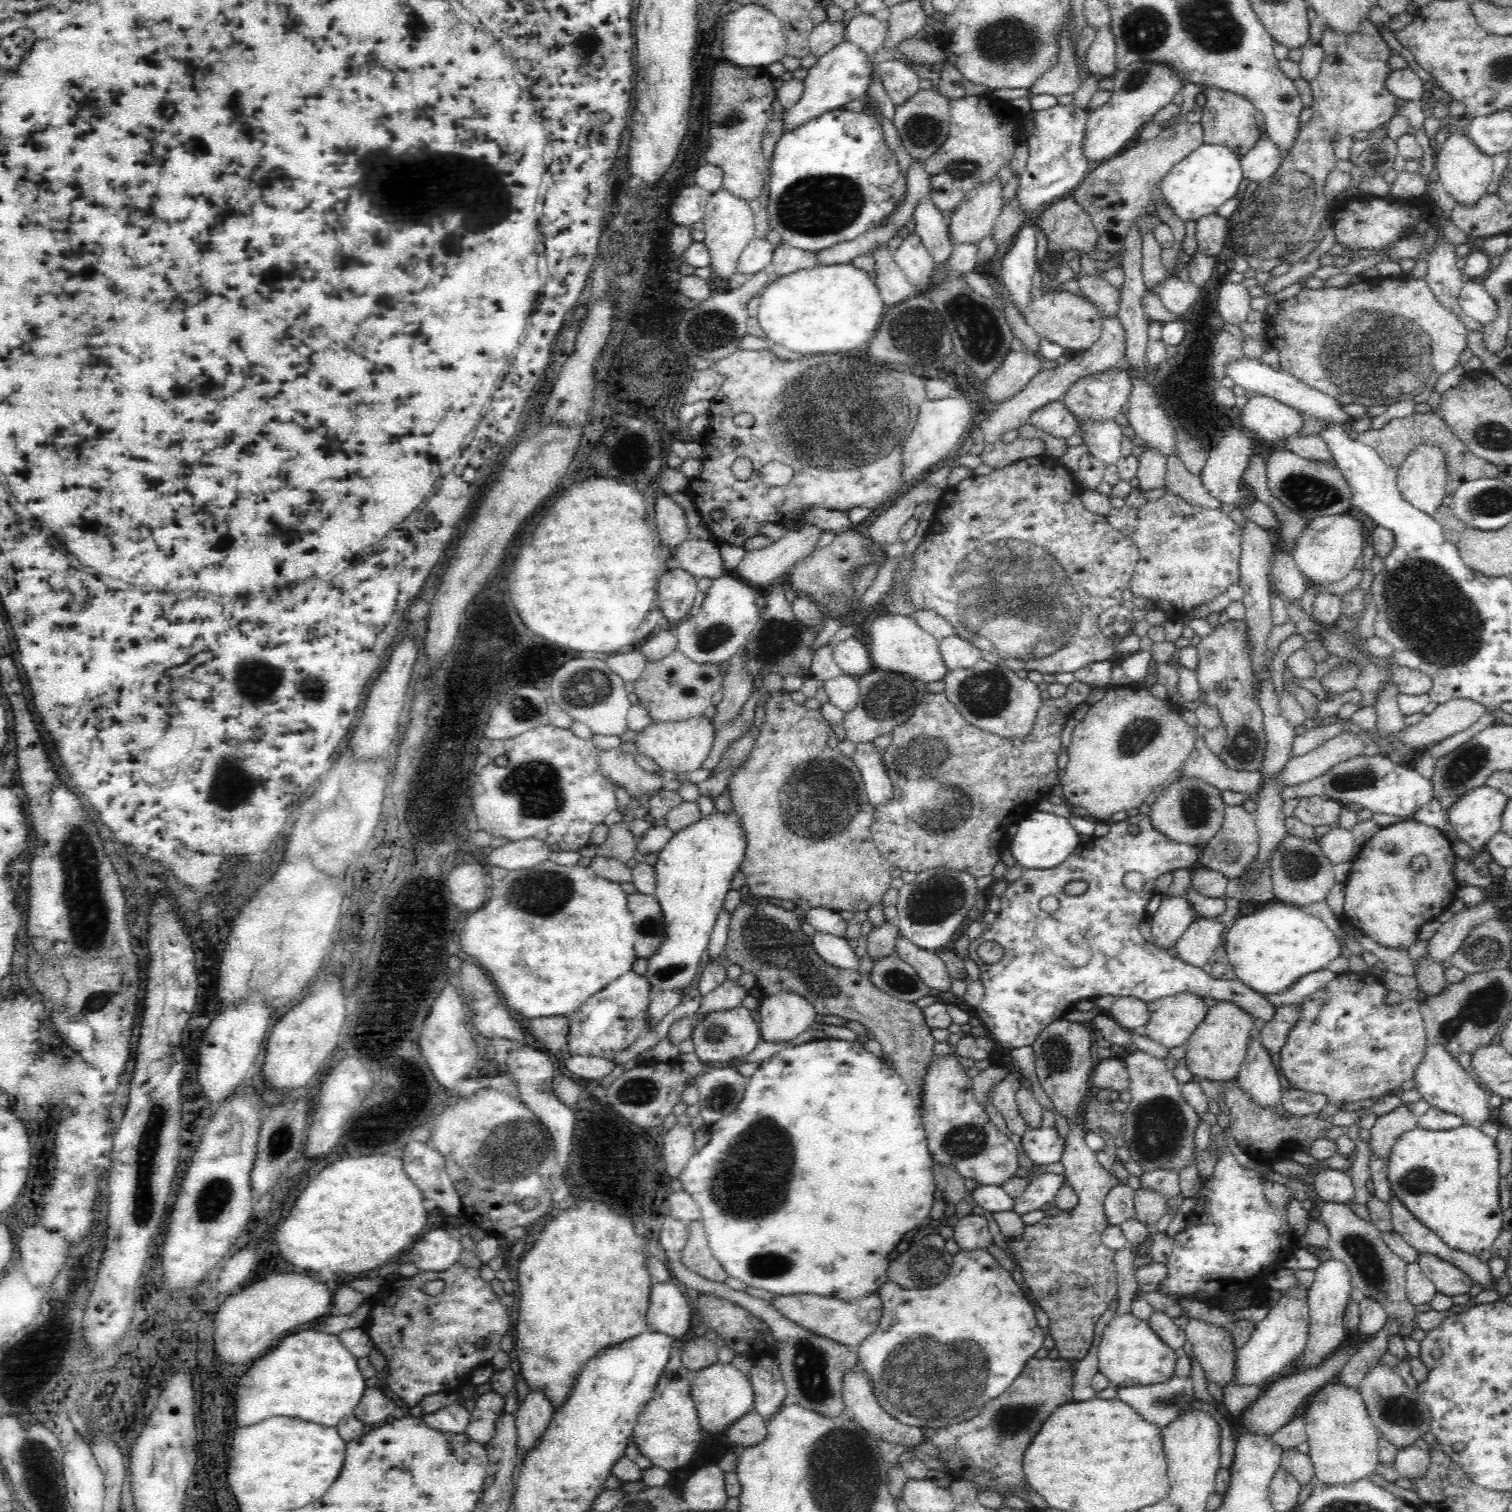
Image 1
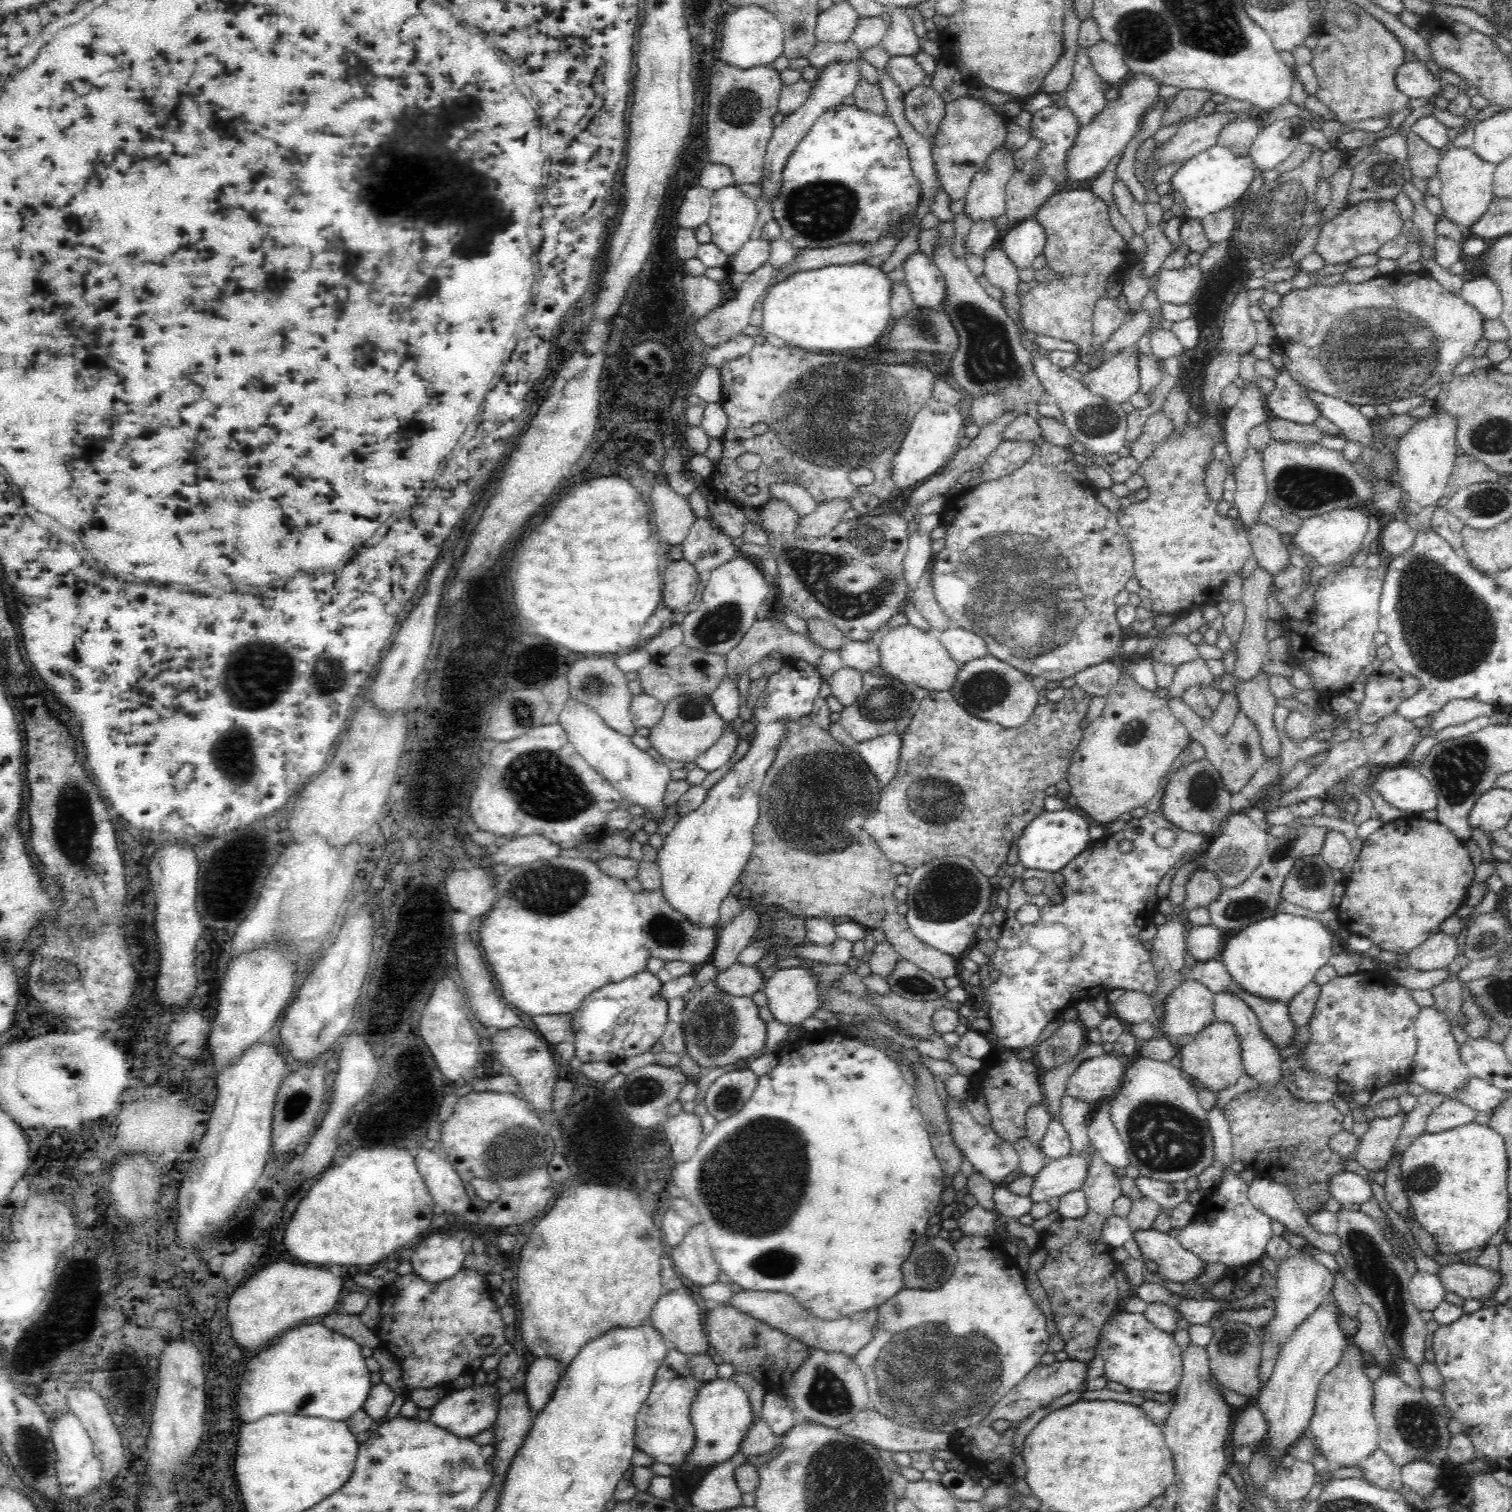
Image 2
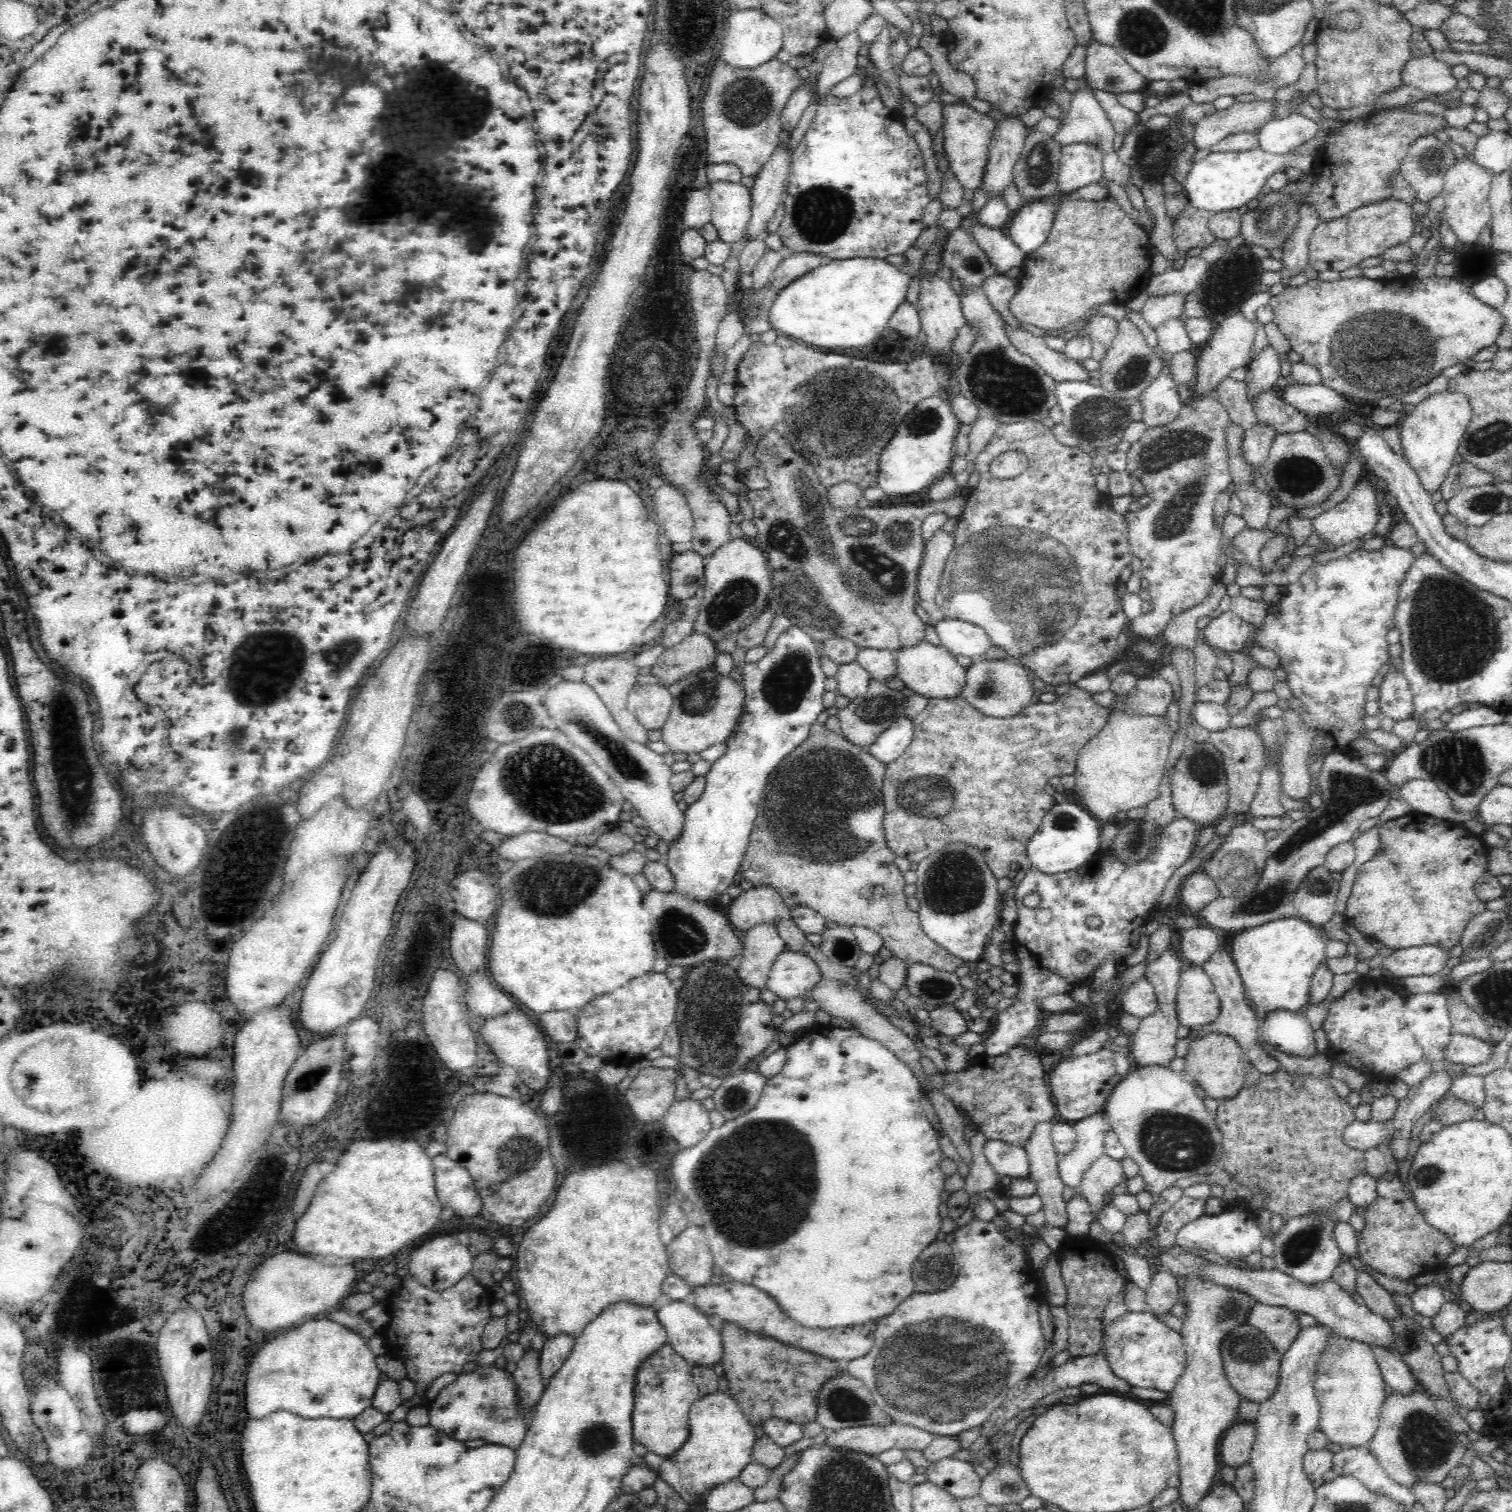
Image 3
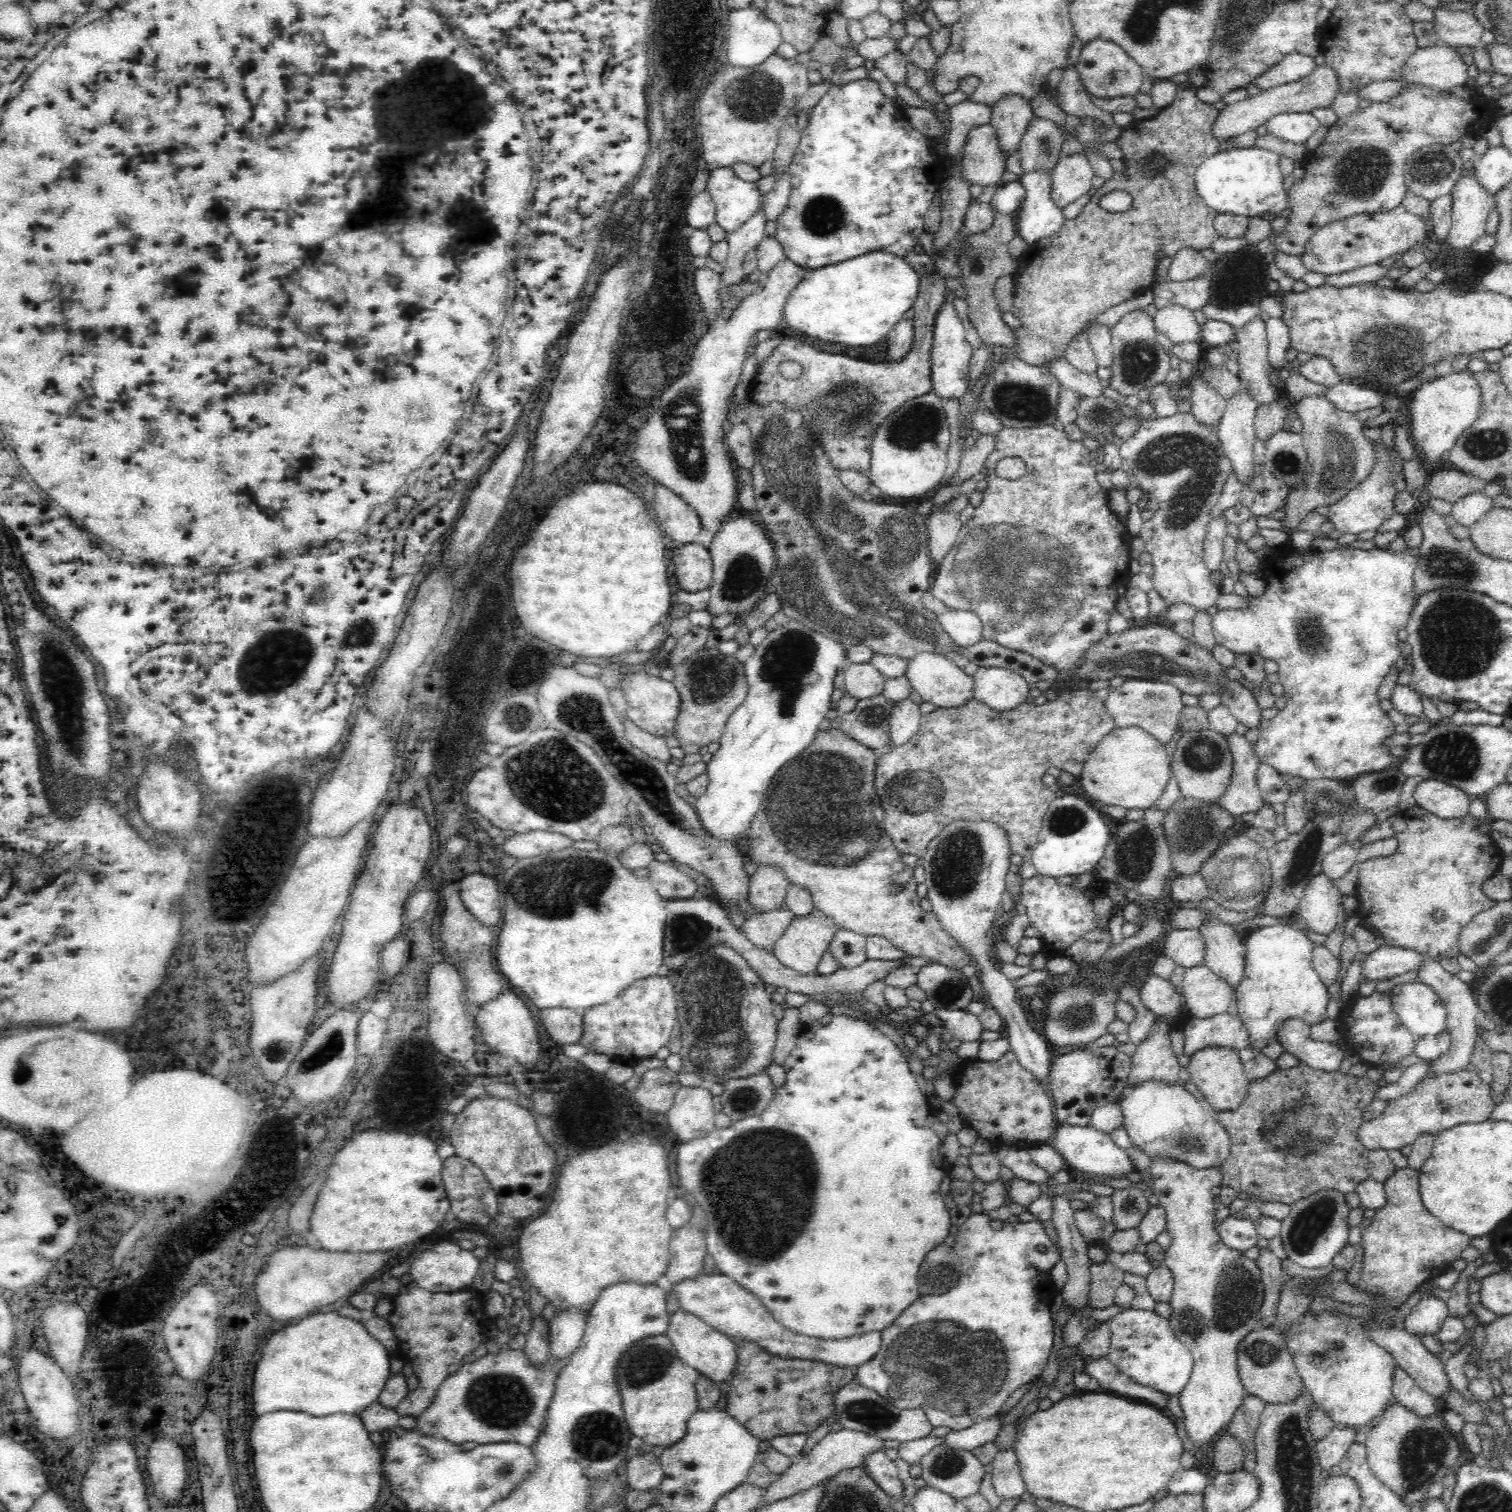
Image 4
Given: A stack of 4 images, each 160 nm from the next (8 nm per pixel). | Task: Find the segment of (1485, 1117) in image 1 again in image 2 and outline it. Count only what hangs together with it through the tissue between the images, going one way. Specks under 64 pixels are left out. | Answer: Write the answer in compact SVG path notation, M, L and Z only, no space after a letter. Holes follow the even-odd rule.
M1434 1006L1421 1008L1415 1022L1417 1051L1409 1073L1409 1081L1418 1083L1424 1092L1430 1091L1444 1095L1444 1099L1455 1099L1457 1090L1471 1077L1467 1067L1462 1063L1459 1045L1454 1041L1450 1031L1452 1023L1447 1016Z

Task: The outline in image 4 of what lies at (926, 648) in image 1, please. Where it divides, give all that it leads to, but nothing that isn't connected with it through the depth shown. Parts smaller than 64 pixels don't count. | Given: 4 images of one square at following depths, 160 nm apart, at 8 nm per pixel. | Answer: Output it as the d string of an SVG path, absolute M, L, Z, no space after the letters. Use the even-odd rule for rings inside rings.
M918 652L914 658L908 659L904 674L912 685L914 697L918 698L918 700L930 702L942 708L952 708L952 706L962 706L966 700L972 698L972 676L956 666L944 654Z

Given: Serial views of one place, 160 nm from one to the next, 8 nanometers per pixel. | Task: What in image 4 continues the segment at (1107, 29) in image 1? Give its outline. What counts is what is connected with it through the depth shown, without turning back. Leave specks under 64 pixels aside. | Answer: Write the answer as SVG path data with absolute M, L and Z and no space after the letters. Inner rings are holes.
M1092 40L1084 43L1078 63L1074 66L1080 75L1083 85L1089 94L1103 98L1134 97L1140 93L1143 83L1142 67L1132 57L1128 56L1118 44L1108 40Z

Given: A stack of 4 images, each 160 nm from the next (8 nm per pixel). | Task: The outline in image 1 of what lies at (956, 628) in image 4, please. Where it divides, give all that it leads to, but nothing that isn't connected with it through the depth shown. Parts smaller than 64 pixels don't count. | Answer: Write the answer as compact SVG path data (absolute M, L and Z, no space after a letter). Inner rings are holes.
M956 634L942 639L939 642L939 649L948 672L959 668L970 668L981 659L981 650Z

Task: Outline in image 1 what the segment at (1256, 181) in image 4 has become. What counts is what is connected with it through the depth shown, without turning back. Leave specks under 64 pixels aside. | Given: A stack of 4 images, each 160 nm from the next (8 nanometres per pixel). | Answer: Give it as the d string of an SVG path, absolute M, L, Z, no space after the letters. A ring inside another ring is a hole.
M1202 143L1180 162L1176 162L1161 181L1161 192L1166 206L1183 221L1198 220L1201 216L1216 213L1216 209L1234 196L1242 182L1240 157L1222 144Z

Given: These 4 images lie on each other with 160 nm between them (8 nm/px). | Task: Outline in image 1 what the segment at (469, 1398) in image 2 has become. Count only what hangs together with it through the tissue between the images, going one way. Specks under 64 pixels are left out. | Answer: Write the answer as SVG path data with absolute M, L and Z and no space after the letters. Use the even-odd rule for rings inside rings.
M454 1403L452 1406L446 1406L438 1410L438 1412L424 1414L422 1418L426 1425L434 1428L438 1432L460 1436L465 1433L468 1426L470 1412L464 1406L459 1406L457 1403Z

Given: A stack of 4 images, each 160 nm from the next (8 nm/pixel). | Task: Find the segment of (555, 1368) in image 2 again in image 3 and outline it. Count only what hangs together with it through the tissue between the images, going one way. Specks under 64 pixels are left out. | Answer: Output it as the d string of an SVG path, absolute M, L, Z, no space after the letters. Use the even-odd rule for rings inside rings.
M564 1334L545 1340L544 1346L538 1351L538 1359L540 1359L538 1367L540 1367L542 1382L546 1384L555 1375L570 1356L574 1343L574 1337Z

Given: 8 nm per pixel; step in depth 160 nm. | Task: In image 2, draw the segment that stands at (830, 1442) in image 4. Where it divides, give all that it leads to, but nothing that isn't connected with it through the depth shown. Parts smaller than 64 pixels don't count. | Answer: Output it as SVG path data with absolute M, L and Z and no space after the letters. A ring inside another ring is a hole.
M867 1406L859 1414L854 1416L853 1420L843 1424L840 1431L844 1434L850 1434L856 1439L868 1442L879 1450L890 1450L892 1452L920 1452L932 1450L946 1450L952 1448L953 1436L950 1433L936 1433L920 1429L912 1429L908 1426L898 1424L881 1413L876 1411L874 1406Z

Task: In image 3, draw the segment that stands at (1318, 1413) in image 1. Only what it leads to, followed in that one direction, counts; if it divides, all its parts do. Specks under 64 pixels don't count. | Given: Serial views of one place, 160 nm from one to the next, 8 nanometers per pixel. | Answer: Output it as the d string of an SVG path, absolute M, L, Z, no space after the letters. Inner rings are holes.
M1332 1334L1317 1364L1315 1396L1320 1405L1317 1424L1329 1443L1345 1448L1369 1447L1379 1426L1380 1408L1388 1392L1372 1349L1359 1340Z

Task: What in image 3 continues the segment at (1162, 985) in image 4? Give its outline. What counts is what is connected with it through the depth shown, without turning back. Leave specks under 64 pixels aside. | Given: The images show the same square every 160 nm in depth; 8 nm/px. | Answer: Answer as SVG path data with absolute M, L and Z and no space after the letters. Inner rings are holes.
M1140 978L1134 981L1129 988L1119 994L1118 1005L1120 1010L1144 1018L1150 1016L1157 1008L1156 994L1148 979Z

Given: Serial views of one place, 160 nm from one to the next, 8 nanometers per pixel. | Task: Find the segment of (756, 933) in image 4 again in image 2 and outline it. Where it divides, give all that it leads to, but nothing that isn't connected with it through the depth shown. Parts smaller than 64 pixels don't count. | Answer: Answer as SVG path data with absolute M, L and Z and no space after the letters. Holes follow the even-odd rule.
M738 962L728 970L719 972L715 979L715 986L725 994L735 998L752 997L762 990L762 974L756 966L742 966Z

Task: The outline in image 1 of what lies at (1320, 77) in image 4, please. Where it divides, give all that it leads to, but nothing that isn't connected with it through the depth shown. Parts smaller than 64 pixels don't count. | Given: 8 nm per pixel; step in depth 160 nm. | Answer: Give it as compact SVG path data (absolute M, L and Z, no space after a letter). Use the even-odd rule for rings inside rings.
M1184 121L1162 129L1158 136L1134 144L1106 161L1093 165L1078 188L1069 195L1090 215L1098 231L1096 247L1100 251L1118 254L1124 251L1129 228L1142 216L1152 202L1152 190L1176 162L1188 156L1202 144L1202 125Z

